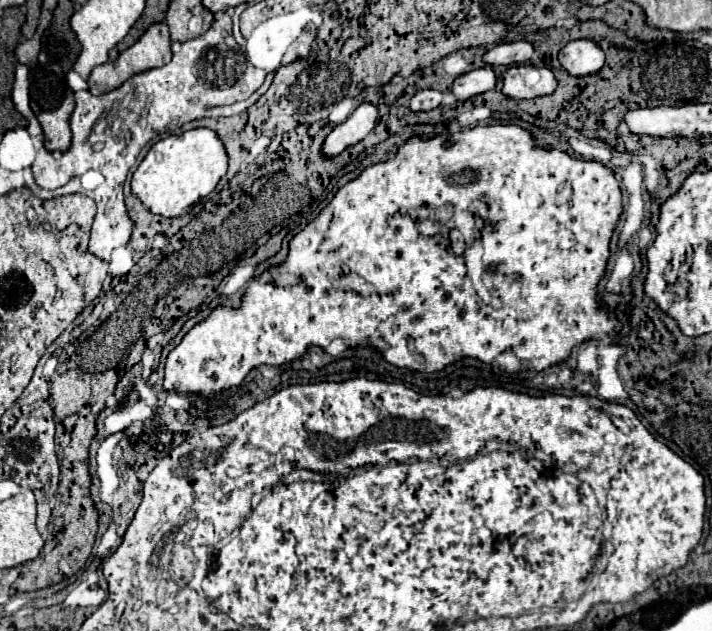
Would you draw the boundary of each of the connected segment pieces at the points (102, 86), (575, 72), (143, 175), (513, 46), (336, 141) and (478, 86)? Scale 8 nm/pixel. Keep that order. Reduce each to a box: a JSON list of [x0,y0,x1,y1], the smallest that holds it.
[[88,22,172,96],[558,40,604,78],[132,128,228,218],[482,40,534,66],[320,102,378,160],[452,66,496,102]]

